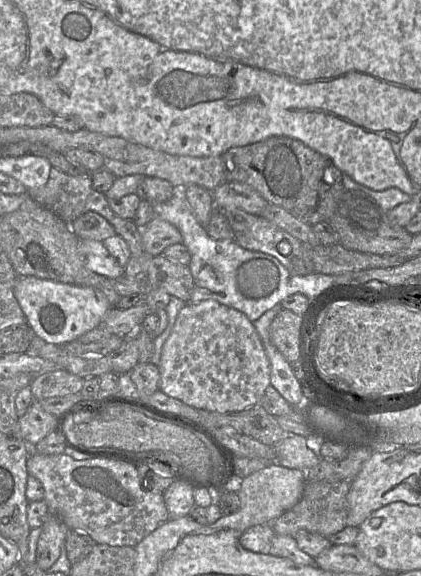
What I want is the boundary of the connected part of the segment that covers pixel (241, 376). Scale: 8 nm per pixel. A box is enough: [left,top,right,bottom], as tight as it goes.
[159,300,270,412]

